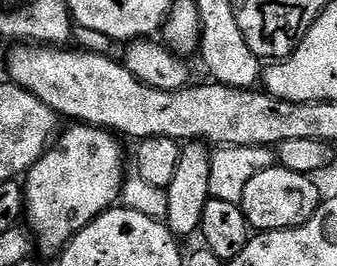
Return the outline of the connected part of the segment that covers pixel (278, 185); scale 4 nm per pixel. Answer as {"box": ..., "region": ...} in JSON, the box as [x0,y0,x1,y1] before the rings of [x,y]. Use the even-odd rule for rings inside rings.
{"box":[240,163,320,233],"region":[[[275,163],[271,169],[260,171],[244,187],[244,195],[240,202],[246,221],[251,230],[267,233],[281,229],[295,229],[303,225],[317,211],[320,204],[318,185],[313,176],[288,171]]]}

